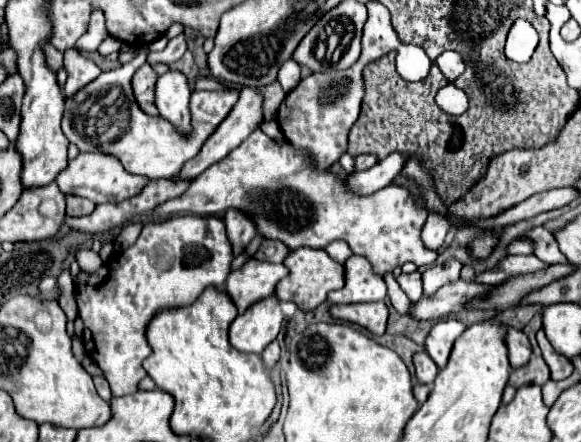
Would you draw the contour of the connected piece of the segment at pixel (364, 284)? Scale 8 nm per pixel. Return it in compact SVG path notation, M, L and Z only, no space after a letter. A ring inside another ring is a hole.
M352 254L344 262L346 284L340 290L332 290L326 298L328 304L356 304L376 302L386 298L386 282L376 274L364 256Z

